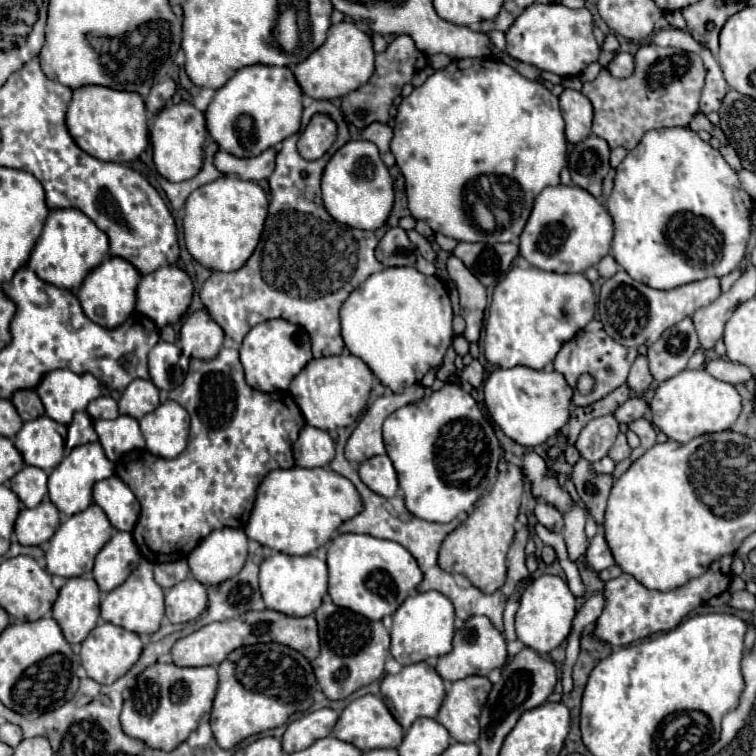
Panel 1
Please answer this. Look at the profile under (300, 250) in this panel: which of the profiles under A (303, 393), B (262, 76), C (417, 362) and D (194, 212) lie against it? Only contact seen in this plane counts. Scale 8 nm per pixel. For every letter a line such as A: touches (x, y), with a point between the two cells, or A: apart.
A: touches (329, 355)
B: touches (287, 137)
C: touches (345, 299)
D: touches (257, 243)

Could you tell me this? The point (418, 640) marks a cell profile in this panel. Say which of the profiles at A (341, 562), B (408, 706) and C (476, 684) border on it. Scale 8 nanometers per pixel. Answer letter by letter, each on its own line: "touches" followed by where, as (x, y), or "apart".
A: touches (402, 602)
B: touches (416, 662)
C: apart

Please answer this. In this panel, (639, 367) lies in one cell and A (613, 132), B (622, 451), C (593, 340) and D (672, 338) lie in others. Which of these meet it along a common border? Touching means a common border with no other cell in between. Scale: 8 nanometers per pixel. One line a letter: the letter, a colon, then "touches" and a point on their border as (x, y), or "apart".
A: apart
B: apart
C: touches (630, 368)
D: touches (649, 368)

